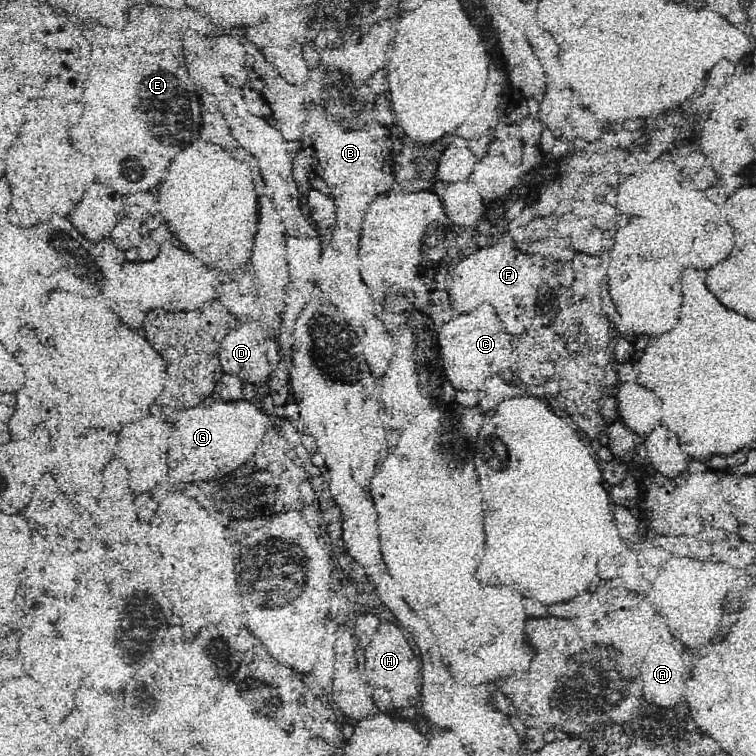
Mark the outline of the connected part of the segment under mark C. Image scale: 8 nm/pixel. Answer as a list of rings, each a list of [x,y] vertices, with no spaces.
[[[482,304],[476,312],[470,314],[454,314],[452,320],[440,328],[438,342],[446,376],[456,388],[478,392],[482,390],[488,372],[502,374],[512,364],[508,334],[500,328],[498,314],[490,304]]]

